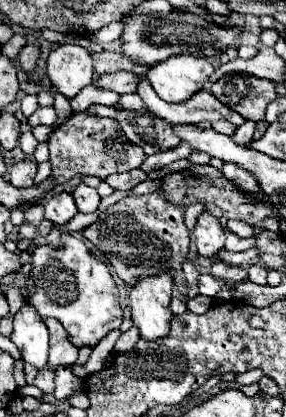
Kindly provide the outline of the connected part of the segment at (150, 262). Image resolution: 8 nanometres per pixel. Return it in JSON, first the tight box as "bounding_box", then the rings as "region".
{"bounding_box":[83,192,189,293],"region":[[[159,192],[139,197],[125,197],[99,213],[97,221],[83,229],[83,235],[107,255],[115,273],[125,283],[135,283],[139,275],[171,273],[181,293],[187,293],[187,283],[181,265],[189,253],[189,231],[183,223],[185,207],[171,205],[161,199]]]}

